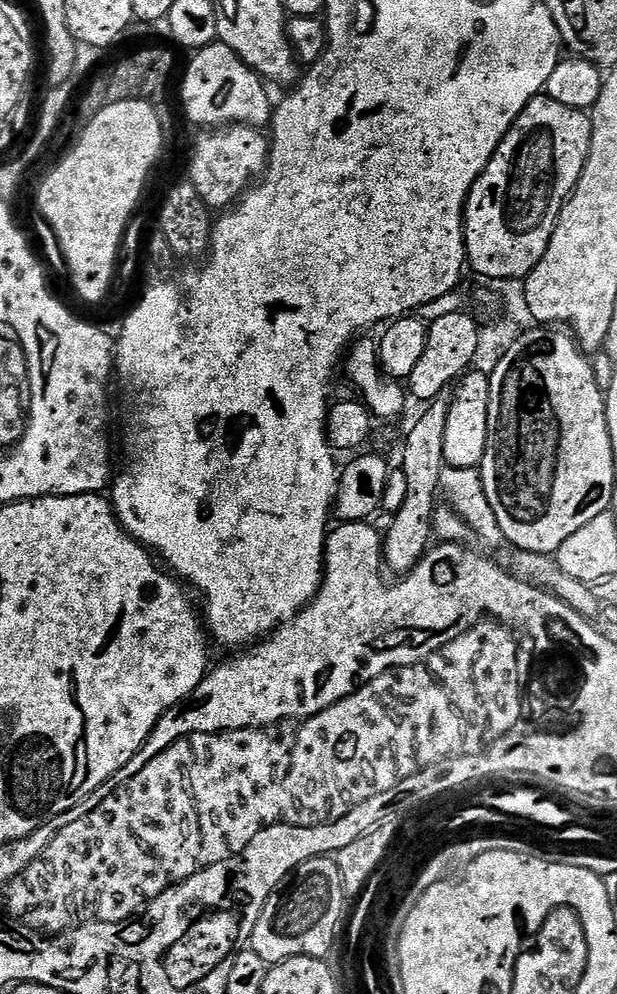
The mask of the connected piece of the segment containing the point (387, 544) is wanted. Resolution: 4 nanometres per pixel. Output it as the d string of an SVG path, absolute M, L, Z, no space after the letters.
M456 380L446 382L442 390L438 390L438 398L419 409L418 415L413 419L411 428L406 433L408 441L404 444L404 468L402 475L406 478L406 502L402 502L402 510L395 513L394 526L383 533L384 563L387 571L407 574L412 567L424 557L430 547L432 517L437 505L438 493L441 491L439 475L442 474L442 450L449 416L453 410L453 402L460 392L461 385Z

